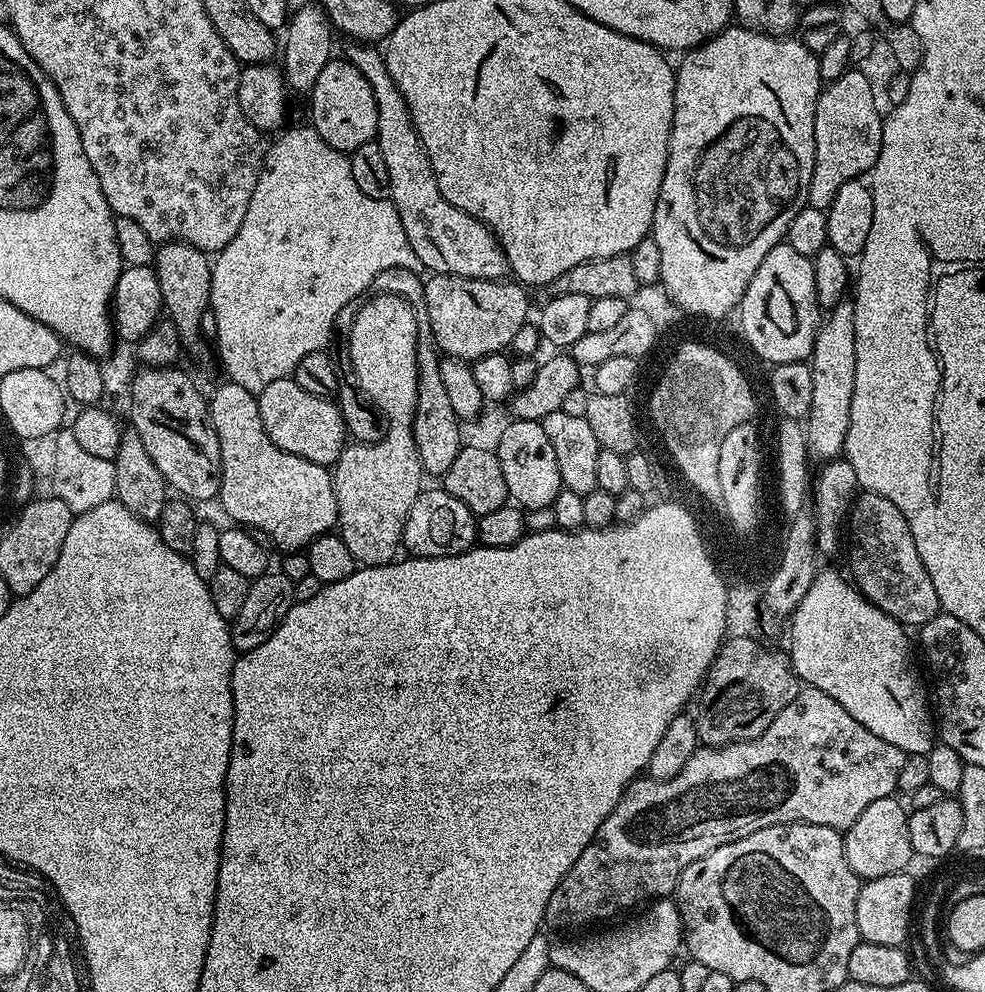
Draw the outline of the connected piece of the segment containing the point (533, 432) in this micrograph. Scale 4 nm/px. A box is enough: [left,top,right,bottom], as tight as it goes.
[494,419,562,512]

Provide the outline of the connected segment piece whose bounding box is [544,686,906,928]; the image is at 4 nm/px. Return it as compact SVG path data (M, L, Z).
M801 687L794 702L790 702L790 706L786 706L786 710L782 710L782 714L778 714L778 718L774 718L774 722L770 722L770 726L758 738L743 740L737 744L697 747L690 762L686 762L686 766L682 766L680 773L669 780L653 780L651 778L633 780L625 788L622 798L618 798L618 806L614 806L614 810L606 818L606 822L602 822L598 834L594 834L590 846L586 846L586 850L582 850L582 854L578 854L578 862L574 862L574 866L570 866L570 870L564 875L562 882L558 882L554 894L550 894L550 902L544 911L544 919L549 925L552 923L556 928L580 928L583 924L594 923L595 920L608 920L611 916L626 911L627 908L637 907L636 909L639 909L651 901L671 897L676 891L676 883L680 880L682 870L686 870L686 866L690 866L690 862L698 862L698 858L710 854L710 850L718 850L718 846L726 846L726 842L746 838L746 834L754 834L754 830L762 830L766 826L817 824L818 826L830 826L837 830L847 830L851 824L858 822L862 810L866 810L866 806L870 806L870 802L878 802L878 798L886 798L897 791L898 774L902 774L905 759L905 752L898 750L898 746L890 746L890 742L886 742L886 738L878 738L878 734L870 734L870 730L866 730L866 726L862 726L862 722L854 719L841 704L834 702L834 698L830 698L830 694L817 688Z

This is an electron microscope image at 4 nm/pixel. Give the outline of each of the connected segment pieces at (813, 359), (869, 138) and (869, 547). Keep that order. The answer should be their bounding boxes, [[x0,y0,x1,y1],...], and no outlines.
[[804,300,854,462],[807,67,883,210],[847,491,941,626]]

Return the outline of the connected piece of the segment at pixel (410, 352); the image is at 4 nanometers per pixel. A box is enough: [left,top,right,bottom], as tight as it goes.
[332,293,422,566]

